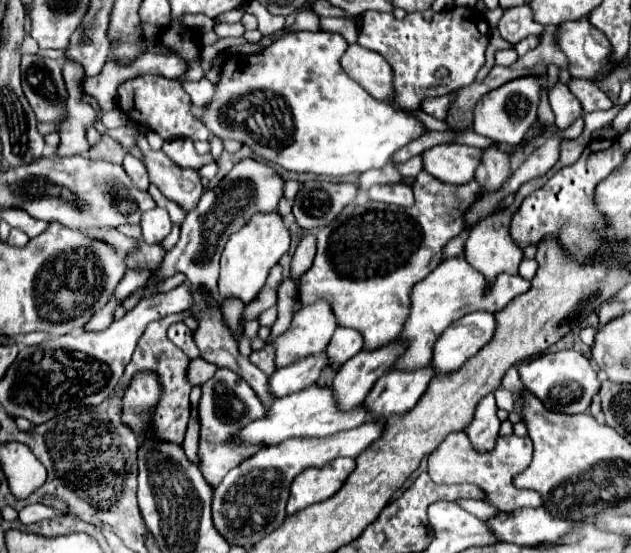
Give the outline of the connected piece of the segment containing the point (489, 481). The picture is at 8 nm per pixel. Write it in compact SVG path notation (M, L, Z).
M450 433L438 449L428 457L428 475L434 483L474 483L486 491L486 501L496 505L502 512L512 512L520 507L540 507L542 497L536 491L522 491L512 485L512 477L522 473L532 461L532 441L530 437L498 437L494 451L478 453L470 443L468 437L460 433Z

